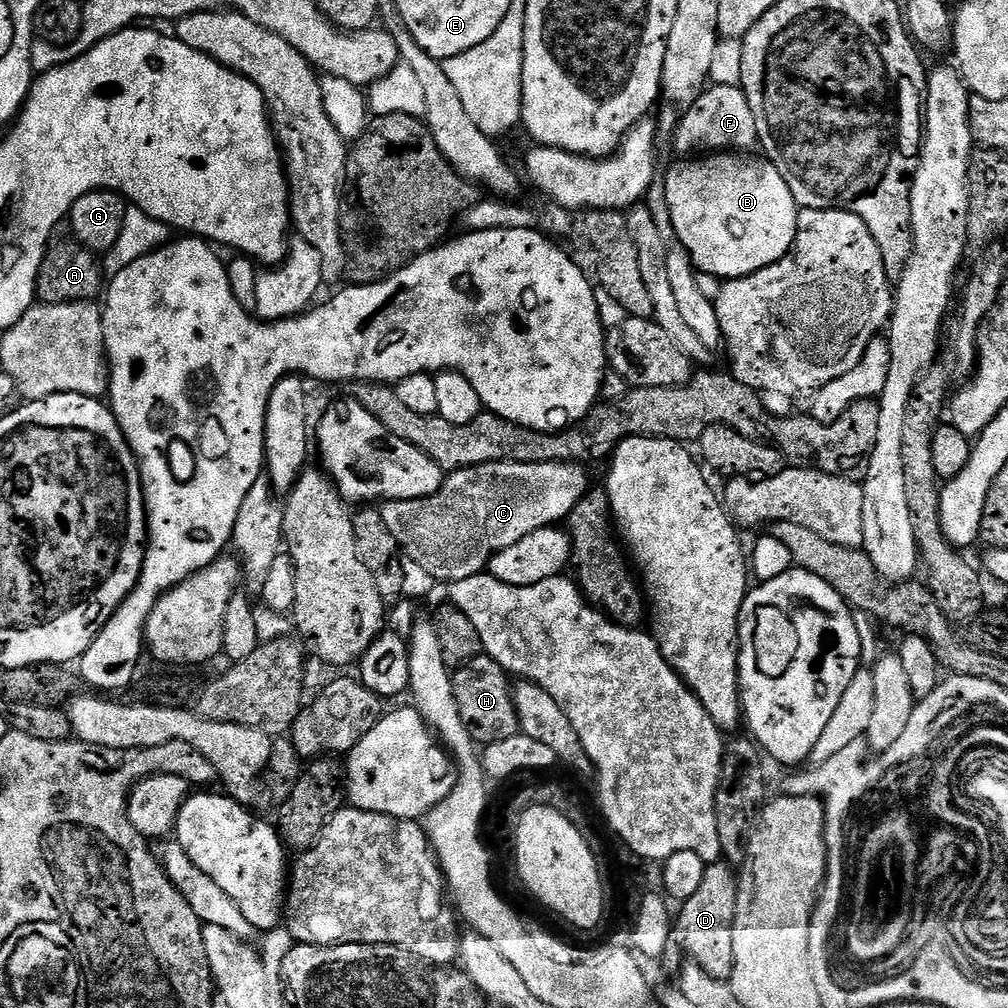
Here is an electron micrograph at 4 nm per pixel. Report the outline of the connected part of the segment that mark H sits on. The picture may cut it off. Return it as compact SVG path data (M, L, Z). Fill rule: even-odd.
M481 654L452 672L452 693L454 702L458 702L458 714L462 714L462 722L477 745L506 742L506 738L521 735L518 714L514 710L513 687L509 673L487 654Z

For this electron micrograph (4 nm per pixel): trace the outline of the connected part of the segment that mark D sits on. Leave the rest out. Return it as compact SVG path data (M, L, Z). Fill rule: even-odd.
M717 862L707 865L698 892L689 900L679 905L680 916L675 917L672 929L672 944L680 947L688 955L691 963L698 965L702 970L709 972L716 980L727 981L734 967L734 914L738 902L738 886L740 881L732 865L727 862Z

